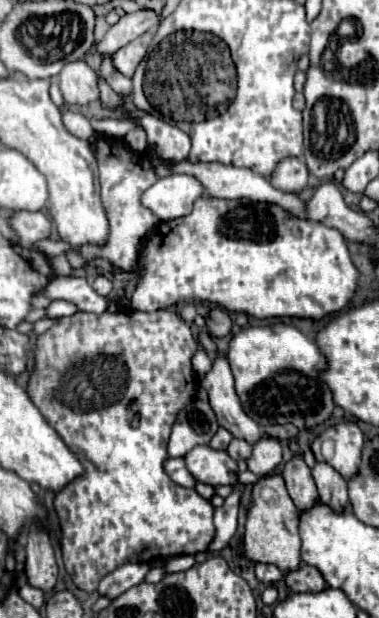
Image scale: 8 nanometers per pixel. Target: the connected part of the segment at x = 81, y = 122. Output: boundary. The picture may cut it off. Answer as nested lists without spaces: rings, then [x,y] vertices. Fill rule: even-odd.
[[[68,112],[68,114],[62,116],[62,120],[64,120],[64,126],[68,128],[68,132],[82,138],[82,140],[88,140],[90,134],[94,132],[88,118],[82,116],[80,112]]]

